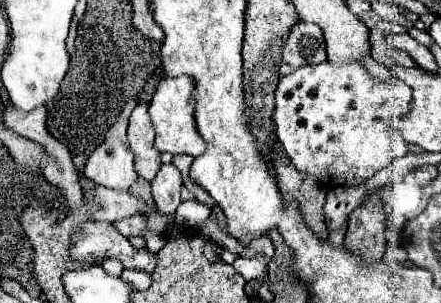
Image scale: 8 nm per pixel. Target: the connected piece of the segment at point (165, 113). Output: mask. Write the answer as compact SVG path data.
M163 77L155 89L155 95L149 103L149 115L155 127L155 149L167 153L185 153L191 157L199 157L205 151L205 141L199 135L193 119L193 79L191 77Z

